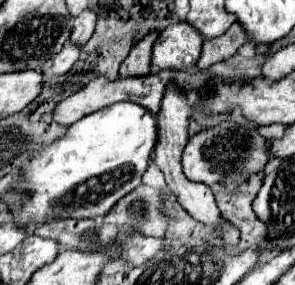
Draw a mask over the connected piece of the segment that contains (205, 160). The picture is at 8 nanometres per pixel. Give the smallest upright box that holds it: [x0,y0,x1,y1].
[181,122,269,190]

